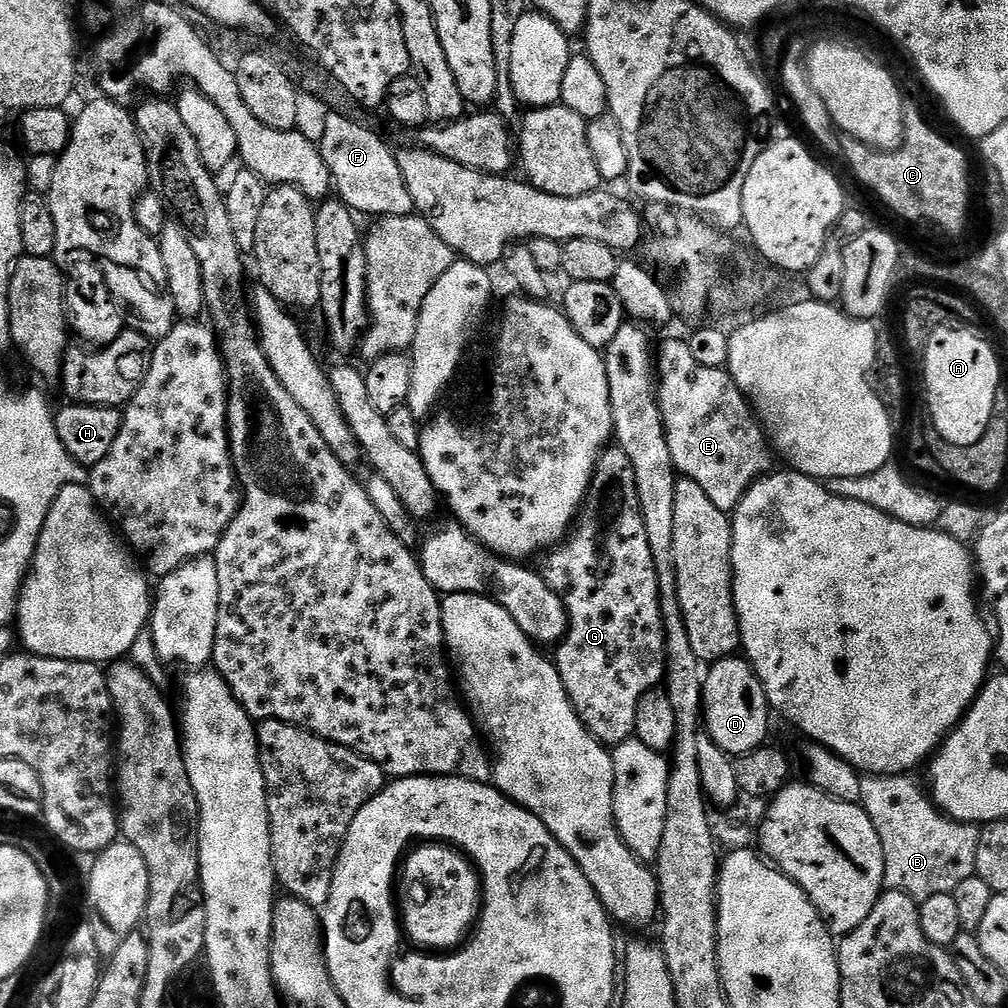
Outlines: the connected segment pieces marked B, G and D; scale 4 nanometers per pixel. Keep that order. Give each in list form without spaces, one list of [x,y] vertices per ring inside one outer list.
[[[908,774],[903,776],[861,775],[862,794],[859,805],[870,818],[870,822],[874,822],[874,830],[878,830],[878,838],[882,838],[885,885],[891,891],[904,892],[919,902],[926,898],[934,898],[934,894],[952,893],[958,886],[958,882],[966,882],[966,878],[976,875],[976,855],[981,829],[975,824],[963,824],[960,820],[951,820],[949,816],[944,815],[932,803],[931,795],[923,787],[920,789],[911,780],[912,778]]]
[[[619,446],[604,449],[572,531],[543,560],[544,581],[554,594],[564,599],[568,611],[568,632],[554,648],[554,663],[562,678],[562,686],[578,718],[595,740],[605,746],[631,740],[636,730],[638,702],[642,694],[661,687],[666,666],[666,642],[658,570],[654,566],[654,554],[650,554],[650,542],[646,539],[642,506],[638,506],[634,466],[630,466],[630,458],[626,458]]]
[[[747,659],[717,660],[709,668],[704,676],[703,731],[729,756],[745,756],[767,741],[770,705],[766,690]]]

